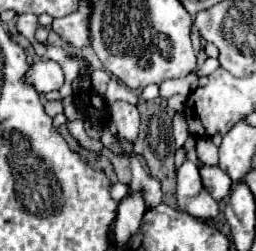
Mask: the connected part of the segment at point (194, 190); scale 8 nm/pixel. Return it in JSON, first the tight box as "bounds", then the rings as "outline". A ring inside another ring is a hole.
{"bounds":[177,158,219,220],"outline":[[[187,158],[177,172],[177,208],[201,220],[213,220],[219,214],[217,202],[203,190],[199,166]]]}

